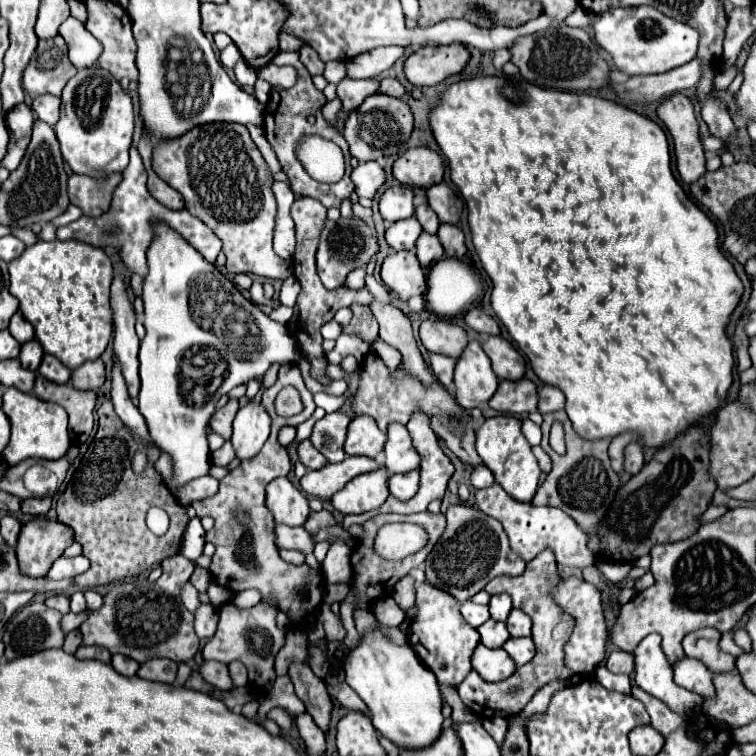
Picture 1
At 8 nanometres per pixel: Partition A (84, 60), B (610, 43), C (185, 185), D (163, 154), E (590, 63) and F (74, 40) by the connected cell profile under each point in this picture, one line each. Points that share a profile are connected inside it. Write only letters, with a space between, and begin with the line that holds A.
A F
B
C D
E

